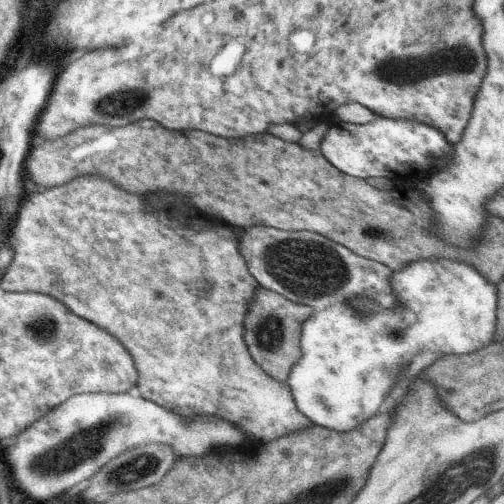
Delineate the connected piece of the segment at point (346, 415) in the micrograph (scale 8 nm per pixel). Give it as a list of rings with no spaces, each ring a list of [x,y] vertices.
[[[422,259],[418,262],[407,265],[404,270],[393,272],[391,283],[395,292],[395,297],[398,297],[396,308],[374,309],[371,312],[356,312],[352,306],[347,304],[334,304],[324,308],[324,310],[314,311],[308,318],[301,329],[301,361],[293,368],[292,374],[289,376],[288,388],[292,390],[293,400],[297,404],[297,408],[313,422],[314,425],[338,432],[344,433],[354,431],[354,428],[361,427],[366,423],[366,420],[373,418],[381,411],[382,406],[386,402],[386,394],[392,388],[394,380],[398,378],[398,370],[412,364],[418,356],[422,348],[432,350],[432,353],[438,354],[471,354],[481,351],[484,346],[489,347],[490,342],[494,340],[496,334],[496,286],[476,268],[474,265],[465,265],[460,261],[452,259]]]

